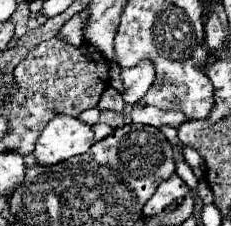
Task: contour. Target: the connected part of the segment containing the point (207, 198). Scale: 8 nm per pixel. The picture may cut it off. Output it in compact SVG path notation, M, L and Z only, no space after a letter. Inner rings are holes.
M200 179L200 181L198 181L196 195L198 195L198 199L202 201L202 205L210 205L210 203L214 201L214 195L212 195L212 191L210 191L210 187L208 187L208 183L206 183L204 179Z

